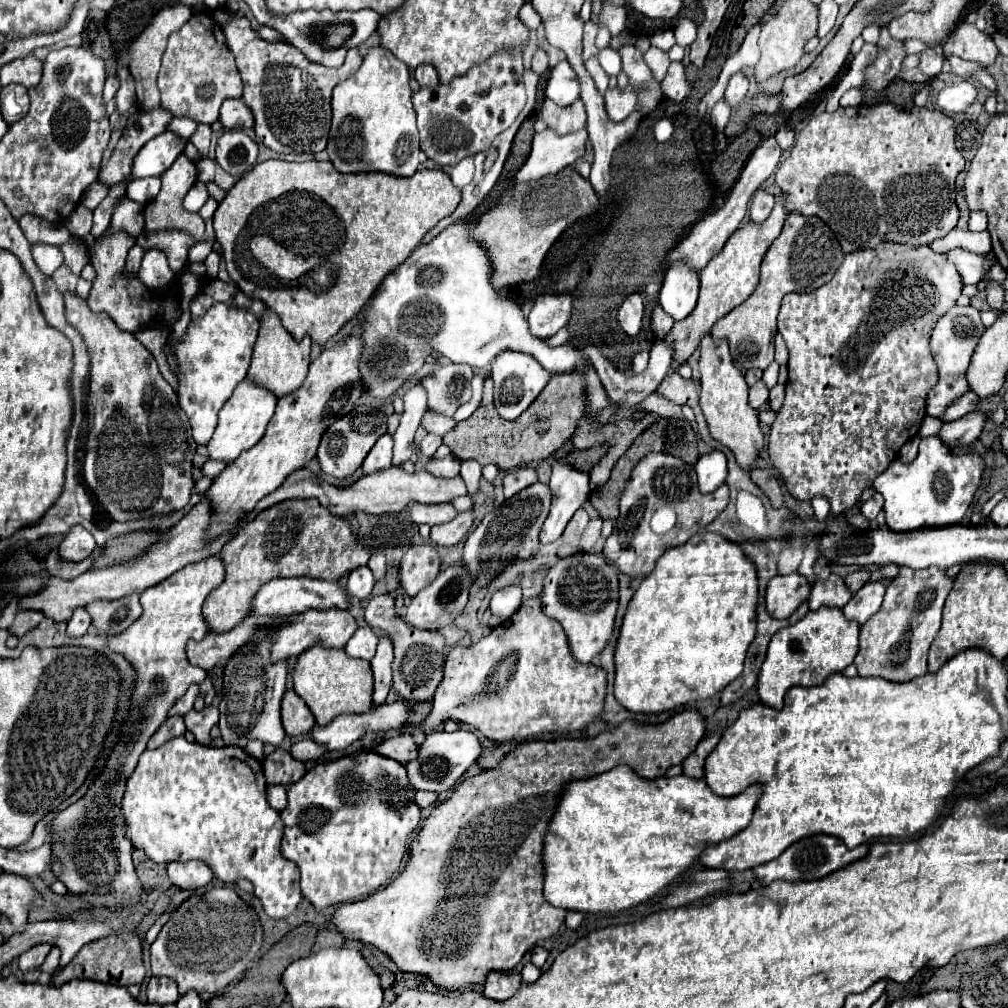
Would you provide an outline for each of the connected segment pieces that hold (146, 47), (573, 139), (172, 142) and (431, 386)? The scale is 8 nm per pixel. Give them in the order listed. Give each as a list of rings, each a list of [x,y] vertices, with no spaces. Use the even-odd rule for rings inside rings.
[[[184,4],[166,6],[154,16],[154,20],[148,24],[148,28],[136,38],[134,48],[132,48],[132,56],[130,56],[130,62],[126,64],[126,68],[132,72],[132,76],[136,80],[136,96],[138,96],[140,110],[160,108],[160,92],[158,92],[158,86],[156,86],[156,76],[158,76],[158,70],[160,70],[160,58],[164,54],[168,36],[174,30],[178,30],[182,24],[186,24],[190,16],[192,16],[192,10],[188,6],[184,6]]]
[[[552,128],[534,134],[532,152],[526,164],[518,170],[512,182],[536,182],[546,174],[556,174],[562,168],[574,164],[584,156],[588,142],[588,130],[582,128],[578,132],[560,136],[554,134]]]
[[[162,132],[156,138],[148,140],[134,158],[132,178],[160,176],[166,172],[168,166],[172,166],[172,162],[184,152],[187,141],[190,139],[180,138],[174,132]]]
[[[442,364],[420,380],[428,394],[428,412],[454,416],[456,408],[470,400],[470,380],[474,372],[464,364]]]

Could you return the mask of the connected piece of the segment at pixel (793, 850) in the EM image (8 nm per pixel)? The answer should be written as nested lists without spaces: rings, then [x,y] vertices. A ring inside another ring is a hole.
[[[814,834],[814,836],[808,836],[808,838],[802,838],[798,842],[794,842],[792,846],[788,846],[778,858],[766,862],[766,864],[760,864],[754,868],[754,876],[764,884],[768,886],[770,882],[774,880],[786,880],[786,882],[796,882],[796,880],[818,880],[818,878],[824,878],[860,858],[864,858],[868,854],[868,846],[862,844],[854,850],[846,848],[844,842],[836,840],[836,836],[828,836],[828,834]]]

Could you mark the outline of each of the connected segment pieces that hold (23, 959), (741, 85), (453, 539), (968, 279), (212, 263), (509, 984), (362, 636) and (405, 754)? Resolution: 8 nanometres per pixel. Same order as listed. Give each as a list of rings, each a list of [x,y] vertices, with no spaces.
[[[40,942],[36,946],[32,946],[30,950],[22,952],[20,958],[18,958],[18,964],[20,964],[20,970],[26,972],[26,970],[34,970],[34,968],[40,968],[40,964],[44,962],[44,958],[48,956],[52,944],[50,942]]]
[[[736,72],[730,82],[728,82],[728,88],[726,88],[726,102],[732,106],[732,108],[738,108],[740,102],[744,102],[746,94],[748,94],[748,86],[750,86],[750,76],[748,72]]]
[[[460,512],[460,516],[454,522],[432,526],[432,532],[430,532],[432,544],[436,544],[436,546],[456,546],[470,532],[472,520],[474,520],[474,512]]]
[[[960,248],[948,252],[948,258],[958,266],[958,272],[962,274],[964,284],[978,284],[988,266],[986,254],[972,254],[972,252],[960,250]]]
[[[212,252],[206,258],[206,268],[208,268],[208,278],[210,280],[218,278],[218,266],[220,266],[220,252]]]
[[[490,972],[488,980],[482,988],[482,994],[486,994],[492,1000],[508,1000],[510,996],[514,996],[514,992],[518,992],[522,984],[522,976],[518,972]]]
[[[368,626],[366,628],[358,628],[354,632],[354,636],[346,644],[346,654],[354,656],[354,658],[372,660],[372,656],[376,654],[376,646],[378,646],[376,632],[372,632],[372,628],[368,628]]]
[[[398,734],[398,736],[392,736],[388,740],[382,740],[380,744],[374,744],[372,746],[378,754],[382,756],[388,756],[392,760],[398,760],[400,764],[408,762],[410,758],[414,758],[416,754],[416,742],[410,734]]]

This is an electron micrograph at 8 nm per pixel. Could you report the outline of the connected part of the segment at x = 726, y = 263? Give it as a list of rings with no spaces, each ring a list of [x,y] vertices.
[[[780,196],[780,198],[776,198],[776,206],[774,206],[772,214],[768,216],[768,220],[762,226],[758,226],[754,222],[748,222],[748,224],[740,226],[728,238],[724,248],[702,270],[702,274],[700,274],[700,298],[698,298],[698,304],[696,304],[694,312],[684,320],[674,322],[670,334],[666,336],[666,342],[670,342],[672,348],[674,348],[674,358],[672,358],[670,372],[676,372],[684,362],[688,362],[688,358],[700,346],[700,340],[706,334],[710,334],[710,330],[712,330],[712,326],[718,318],[722,318],[724,314],[728,314],[730,310],[740,306],[756,290],[758,280],[760,280],[762,258],[768,252],[770,244],[778,238],[786,216],[788,216],[788,210],[784,208],[782,196]]]

